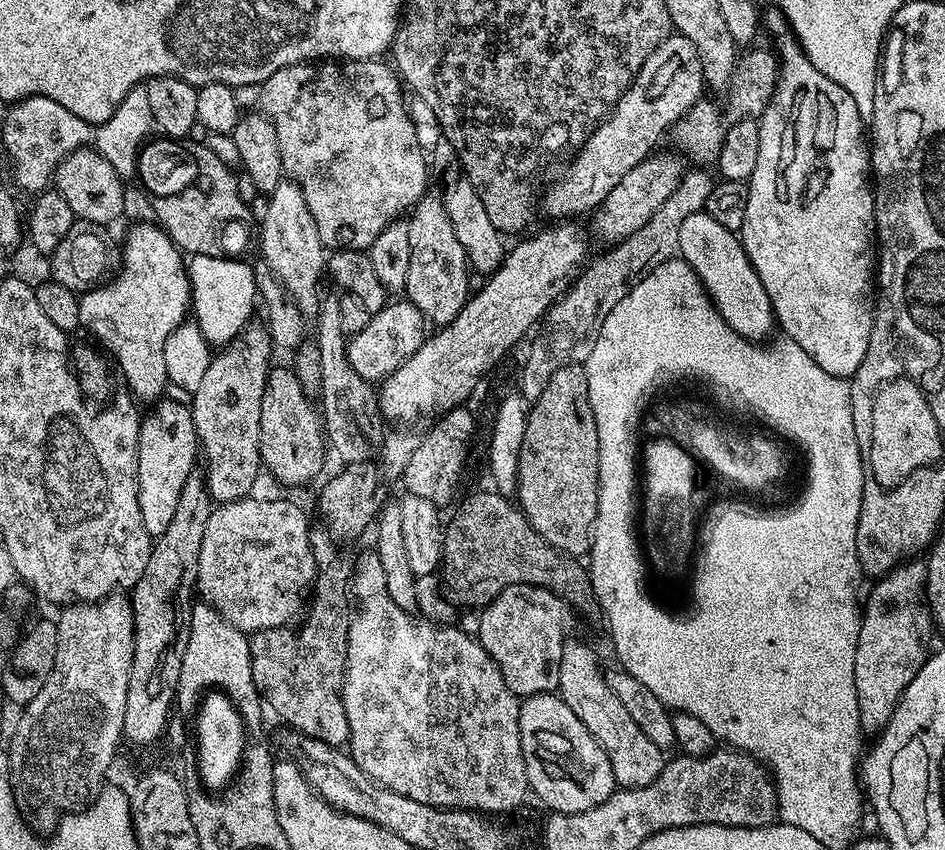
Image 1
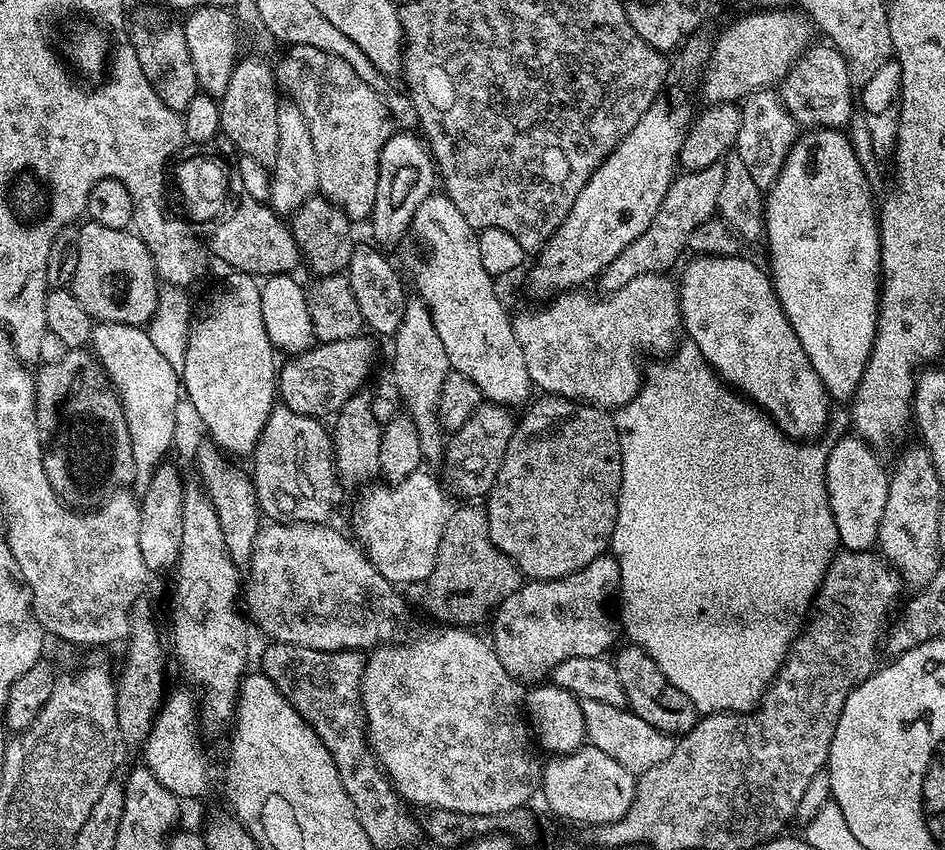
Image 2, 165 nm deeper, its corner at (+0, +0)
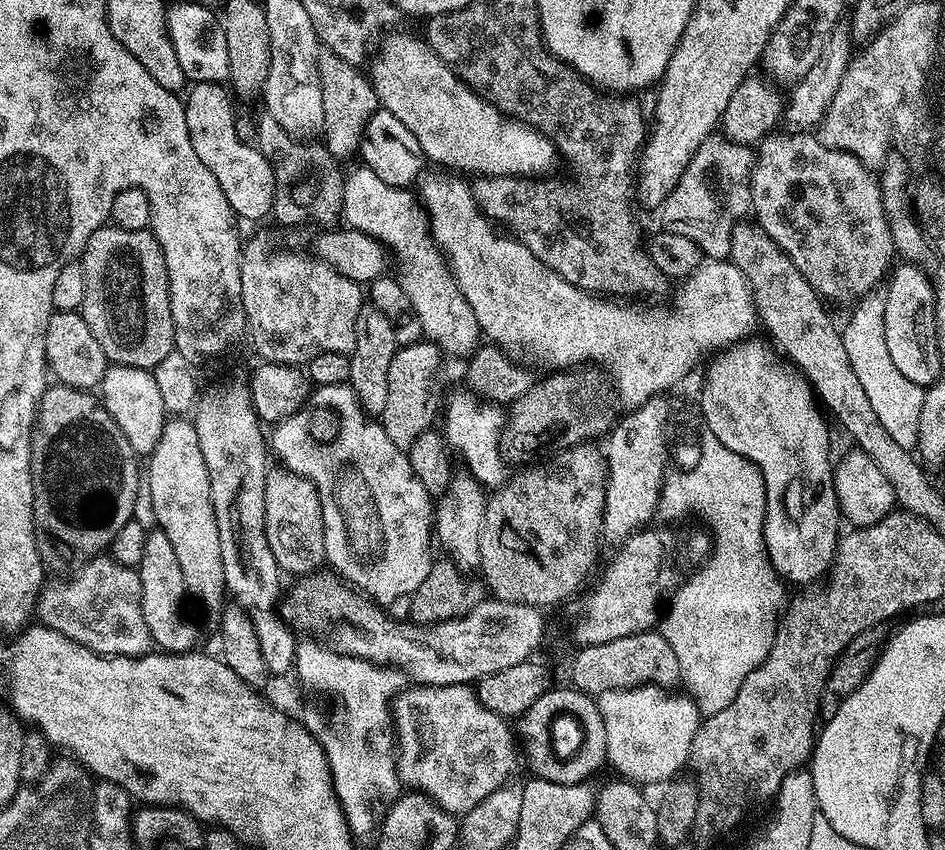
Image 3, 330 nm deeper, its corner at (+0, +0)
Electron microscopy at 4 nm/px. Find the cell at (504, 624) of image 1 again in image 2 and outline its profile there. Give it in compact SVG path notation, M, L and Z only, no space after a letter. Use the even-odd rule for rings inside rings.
M605 554L594 558L582 570L557 580L534 580L521 583L520 589L510 598L506 598L491 613L492 649L498 654L498 662L506 666L506 670L517 682L532 680L540 682L551 673L558 662L566 662L566 658L586 658L587 656L602 656L608 647L622 632L618 623L617 613L614 611L614 597L620 586L620 571L615 556Z

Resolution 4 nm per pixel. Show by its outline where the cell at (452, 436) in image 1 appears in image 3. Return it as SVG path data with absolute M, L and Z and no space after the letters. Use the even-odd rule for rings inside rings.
M581 366L579 368L566 368L563 370L553 371L551 374L545 375L548 376L544 380L544 384L540 384L540 382L533 383L532 387L526 390L526 394L522 394L522 398L518 398L517 400L512 401L510 405L510 415L506 420L506 427L504 429L504 435L502 437L502 451L504 453L505 459L512 460L512 458L516 458L523 454L523 452L528 452L532 448L532 436L556 436L560 435L561 445L571 446L573 444L578 444L581 442L591 441L592 436L600 436L603 437L605 434L611 432L612 425L616 423L618 419L618 411L616 412L616 408L618 409L618 397L616 395L615 388L612 387L612 381L607 372L604 371L603 368L599 366Z

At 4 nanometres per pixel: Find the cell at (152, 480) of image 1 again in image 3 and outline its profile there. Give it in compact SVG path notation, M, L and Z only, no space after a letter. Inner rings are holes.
M159 530L149 531L145 536L148 537L140 548L138 571L142 582L142 618L146 618L146 630L150 630L152 643L161 652L191 652L199 645L196 643L200 640L200 628L184 613L186 589L174 546L170 538Z

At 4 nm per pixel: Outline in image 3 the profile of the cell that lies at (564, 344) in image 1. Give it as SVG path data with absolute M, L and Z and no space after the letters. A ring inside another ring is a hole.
M713 134L690 158L682 178L662 205L669 229L694 237L708 260L728 260L731 235L752 207L752 165L754 152L747 144L735 144L723 134Z

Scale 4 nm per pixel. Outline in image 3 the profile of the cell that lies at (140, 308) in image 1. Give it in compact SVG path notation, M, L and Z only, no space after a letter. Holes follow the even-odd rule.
M112 364L104 371L98 396L110 414L110 418L114 418L114 422L118 422L122 434L126 434L126 442L130 442L137 457L151 456L162 438L162 430L166 423L162 394L158 390L155 375L146 368Z

